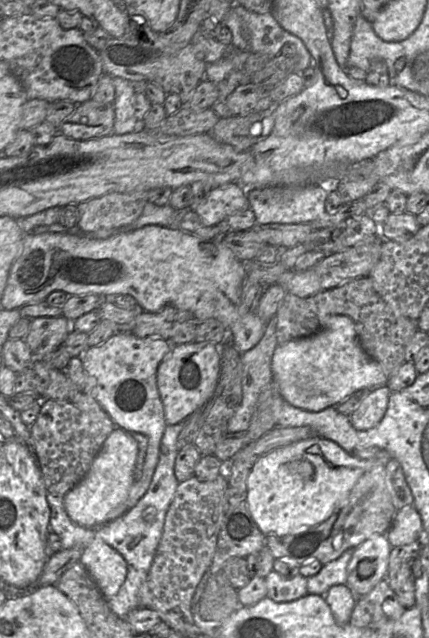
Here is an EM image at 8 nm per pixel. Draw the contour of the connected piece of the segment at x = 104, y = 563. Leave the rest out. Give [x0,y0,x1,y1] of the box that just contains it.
[80,536,127,598]

